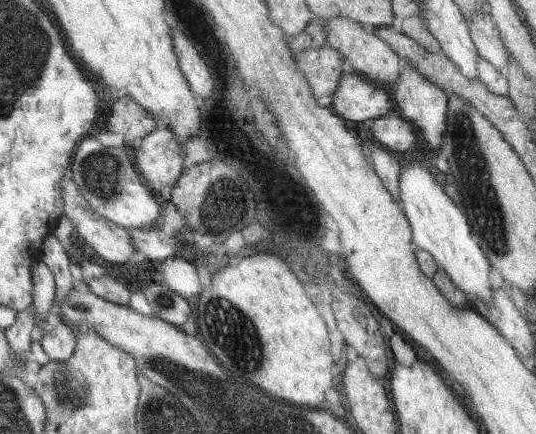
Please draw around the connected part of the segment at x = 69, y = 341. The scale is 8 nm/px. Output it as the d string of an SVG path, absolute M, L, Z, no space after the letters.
M59 319L43 335L41 345L43 345L45 353L49 355L51 363L65 363L75 355L79 339L75 337L73 329L63 319Z

